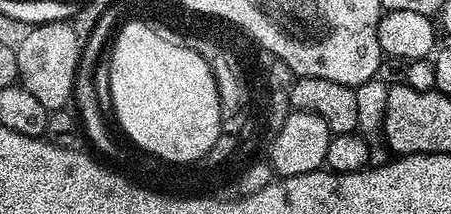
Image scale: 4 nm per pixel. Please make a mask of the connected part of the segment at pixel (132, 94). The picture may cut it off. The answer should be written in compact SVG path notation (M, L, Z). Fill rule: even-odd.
M145 25L130 26L125 34L121 35L119 41L113 39L111 47L113 48L113 60L109 63L109 95L113 98L113 111L117 115L121 115L119 121L128 140L138 140L141 143L146 143L153 151L161 151L168 159L197 159L201 160L206 153L215 145L220 137L220 111L221 98L217 92L217 78L212 73L208 62L200 56L197 49L192 47L184 47L181 43L176 43L176 38L160 38L154 30L145 27Z

